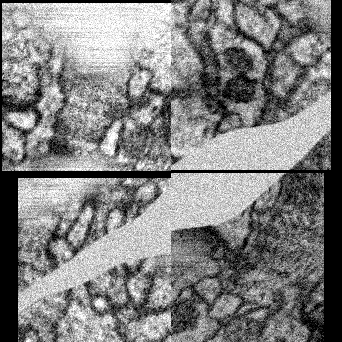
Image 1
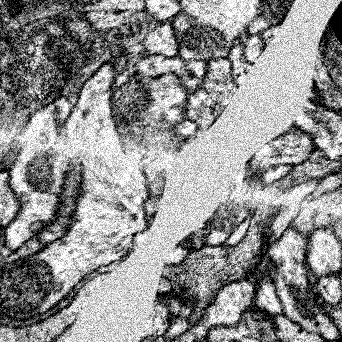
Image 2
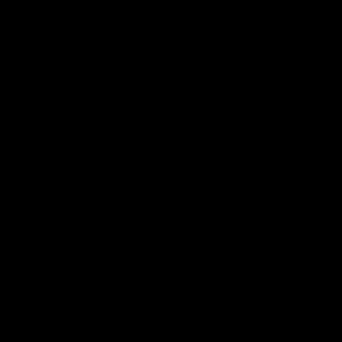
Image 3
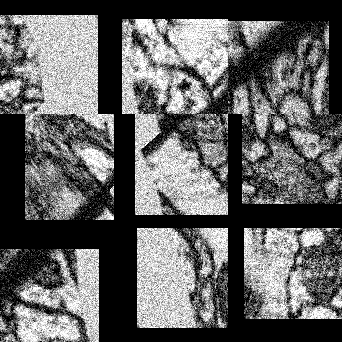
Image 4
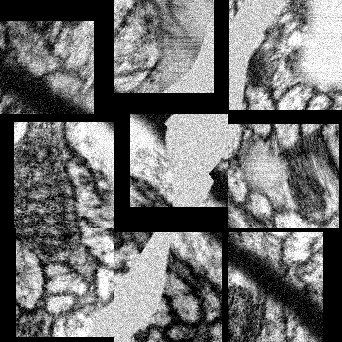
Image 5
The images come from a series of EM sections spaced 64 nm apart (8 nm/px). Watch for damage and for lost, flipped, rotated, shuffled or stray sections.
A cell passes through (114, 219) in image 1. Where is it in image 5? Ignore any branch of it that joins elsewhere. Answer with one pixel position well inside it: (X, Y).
(125, 84)

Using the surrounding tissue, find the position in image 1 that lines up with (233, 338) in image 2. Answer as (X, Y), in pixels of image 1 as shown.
(32, 60)

